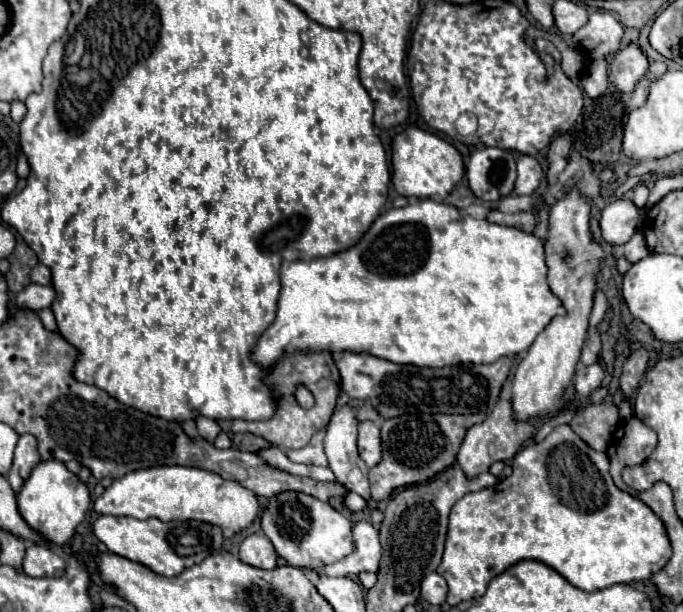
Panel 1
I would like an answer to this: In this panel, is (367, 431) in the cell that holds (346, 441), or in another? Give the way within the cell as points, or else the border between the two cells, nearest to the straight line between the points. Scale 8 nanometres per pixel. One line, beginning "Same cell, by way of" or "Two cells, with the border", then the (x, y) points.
Two cells, with the border (359, 422), (357, 448), (360, 457), (362, 458), (362, 461), (364, 461), (364, 463), (366, 463), (366, 465), (370, 468)

